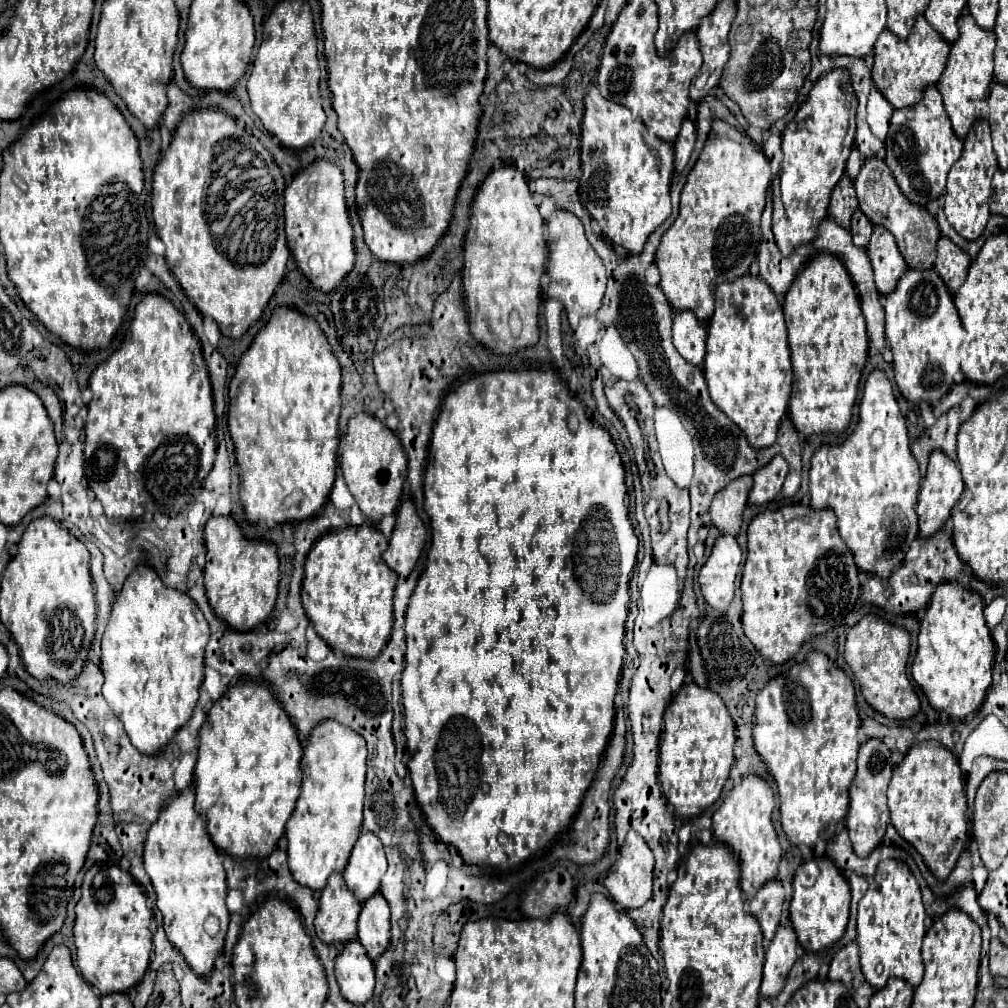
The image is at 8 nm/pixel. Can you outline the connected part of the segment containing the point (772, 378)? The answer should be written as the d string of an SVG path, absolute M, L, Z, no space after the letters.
M752 274L736 278L734 282L720 284L714 292L714 298L716 308L708 322L706 358L702 366L710 398L746 434L748 442L754 448L768 448L776 440L780 418L786 414L788 398L792 392L792 366L782 306L770 286L762 278Z

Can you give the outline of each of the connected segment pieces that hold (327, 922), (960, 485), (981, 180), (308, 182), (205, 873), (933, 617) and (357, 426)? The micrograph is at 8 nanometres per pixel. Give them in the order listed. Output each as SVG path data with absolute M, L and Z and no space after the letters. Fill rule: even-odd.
M342 872L332 874L320 892L320 906L314 920L318 938L326 944L354 940L360 906L358 898L348 890Z
M934 450L930 454L928 470L926 470L926 476L924 476L920 492L918 492L916 514L918 514L918 524L920 524L920 536L928 538L944 526L944 522L950 518L950 510L958 502L962 490L964 490L964 482L962 482L962 474L960 474L958 464L952 458L948 458L942 450Z
M976 120L972 130L964 138L964 152L960 160L952 166L948 174L948 186L946 186L946 198L944 198L944 214L948 222L956 228L956 232L968 240L976 240L990 216L988 198L990 198L990 180L992 174L998 170L998 162L992 150L992 138L990 138L990 124L988 120Z
M316 160L294 176L284 190L286 238L302 274L322 292L332 292L354 266L354 238L344 200L342 170L334 162Z
M192 786L184 788L182 792L176 792L172 796L170 804L166 808L162 808L158 820L150 826L146 842L144 842L144 868L156 890L156 896L158 896L156 904L164 916L164 932L166 932L168 940L180 950L180 954L186 958L188 966L196 974L200 974L200 976L210 974L210 970L214 966L214 958L224 946L224 934L226 934L228 920L230 920L230 914L226 908L228 886L226 886L226 872L224 872L224 866L220 860L220 850L210 840L204 818L194 808L194 788ZM210 914L214 914L220 920L220 934L216 938L208 936L208 932L202 926L206 916L210 916Z
M956 582L936 586L932 602L920 620L918 650L912 664L912 676L930 704L952 718L972 718L992 684L992 660L994 640L984 620L982 598Z
M362 412L350 418L340 446L340 468L356 504L368 520L380 522L382 516L396 512L406 480L406 454L398 436L378 418Z

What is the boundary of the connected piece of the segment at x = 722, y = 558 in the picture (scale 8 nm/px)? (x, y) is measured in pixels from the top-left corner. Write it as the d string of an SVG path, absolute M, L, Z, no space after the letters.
M728 534L718 536L712 546L712 554L708 556L698 576L702 596L714 610L724 612L732 602L740 560L742 552L736 538Z

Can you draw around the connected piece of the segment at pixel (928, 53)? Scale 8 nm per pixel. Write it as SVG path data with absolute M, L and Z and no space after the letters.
M922 14L916 18L906 40L898 38L886 28L874 46L874 68L872 68L874 86L886 96L886 100L894 108L912 106L922 96L920 90L938 82L944 70L948 52L950 52L950 44L926 22Z

